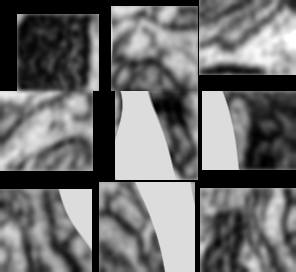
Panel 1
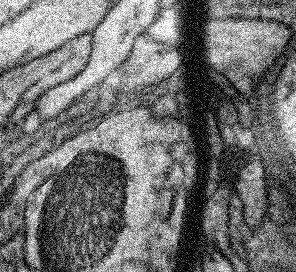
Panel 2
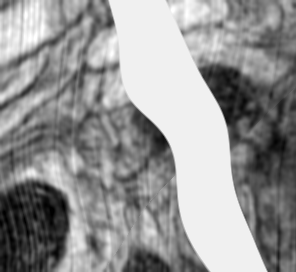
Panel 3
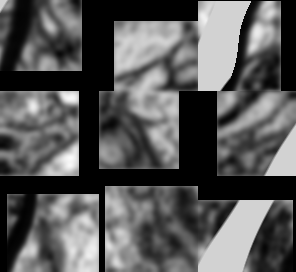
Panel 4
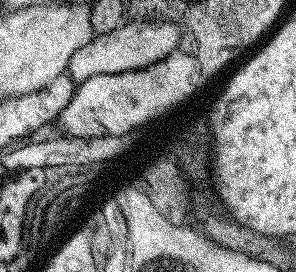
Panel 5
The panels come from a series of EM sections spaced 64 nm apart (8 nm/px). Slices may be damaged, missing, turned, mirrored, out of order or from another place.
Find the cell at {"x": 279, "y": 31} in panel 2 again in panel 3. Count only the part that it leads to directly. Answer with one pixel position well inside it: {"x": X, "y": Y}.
{"x": 203, "y": 48}

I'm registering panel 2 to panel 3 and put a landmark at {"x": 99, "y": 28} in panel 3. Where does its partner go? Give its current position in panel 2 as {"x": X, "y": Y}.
{"x": 145, "y": 11}

